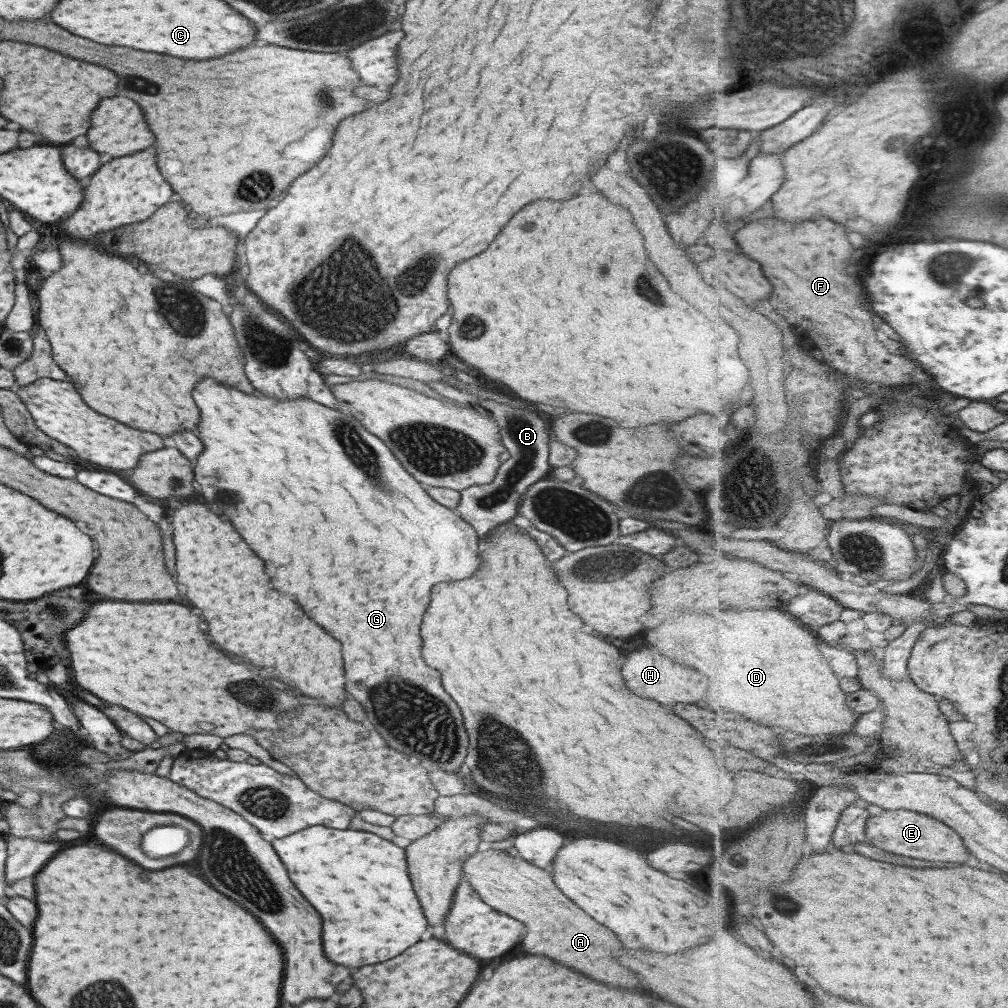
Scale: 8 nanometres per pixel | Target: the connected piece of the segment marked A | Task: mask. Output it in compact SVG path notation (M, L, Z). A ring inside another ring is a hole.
M486 848L484 852L477 850L464 859L462 870L464 878L486 904L526 924L522 946L530 954L546 954L546 958L554 958L554 962L566 962L566 966L582 970L594 980L614 982L614 986L634 986L634 982L638 982L638 978L614 958L622 948L616 936L568 900L554 886L552 875L546 868L534 866L522 857L510 856L503 850Z

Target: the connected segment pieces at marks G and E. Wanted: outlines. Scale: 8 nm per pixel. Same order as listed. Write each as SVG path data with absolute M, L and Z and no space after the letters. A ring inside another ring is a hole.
M204 378L204 380L194 388L194 400L196 400L196 406L200 408L200 414L202 414L198 432L200 432L200 440L202 440L202 444L204 444L204 452L202 452L202 456L198 458L198 464L193 468L195 480L200 484L200 494L206 498L207 503L212 502L212 504L218 504L218 506L222 508L222 514L234 524L234 528L236 528L238 534L246 540L246 544L248 544L256 554L260 554L260 558L262 558L264 564L266 564L266 574L270 576L272 586L274 586L278 592L296 596L296 600L298 600L300 606L306 610L306 614L308 614L314 622L318 622L330 636L334 636L334 638L338 638L338 640L342 642L342 646L344 646L344 648L342 648L342 654L344 654L344 664L346 664L346 690L364 706L364 710L366 710L366 714L368 714L368 720L374 724L374 728L380 732L380 736L388 742L388 746L394 748L394 750L398 750L398 752L404 752L404 754L408 754L408 757L419 761L420 765L424 766L430 773L432 770L457 773L456 770L462 766L462 762L464 762L464 758L466 758L466 752L468 752L468 734L466 734L466 728L464 728L464 722L462 722L460 708L458 708L456 702L444 692L444 688L442 688L442 684L440 684L440 674L438 674L434 668L428 668L426 662L422 660L420 624L422 624L422 616L424 616L424 612L426 612L426 608L428 608L428 604L430 604L430 588L432 588L434 584L438 584L438 582L450 582L450 580L464 580L464 578L470 578L470 576L476 572L481 558L478 558L478 538L480 538L480 536L475 531L475 528L469 522L466 522L455 510L446 508L439 502L436 502L424 488L400 466L400 462L398 462L398 460L394 458L394 454L386 448L386 444L384 444L382 440L378 440L374 434L368 434L368 432L362 428L362 424L360 424L354 418L354 415L346 408L339 409L346 410L346 412L338 412L338 410L330 410L330 408L326 408L326 406L318 406L318 402L312 402L312 400L306 400L306 398L293 398L290 402L276 402L276 400L270 400L270 398L262 396L260 392L256 392L256 394L242 394L240 390L226 388L226 386L218 384L218 382L214 382L212 378Z
M884 809L881 815L868 821L868 842L888 852L938 862L968 862L972 852L968 850L964 837L954 828L930 815L908 809Z

